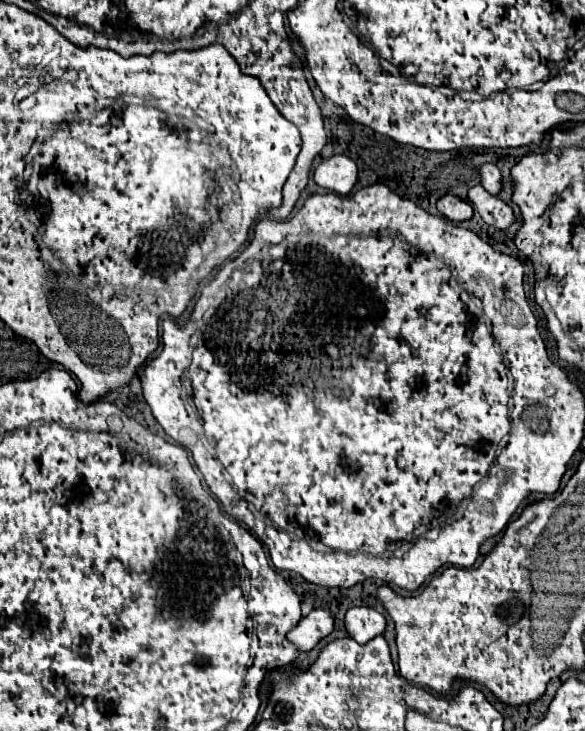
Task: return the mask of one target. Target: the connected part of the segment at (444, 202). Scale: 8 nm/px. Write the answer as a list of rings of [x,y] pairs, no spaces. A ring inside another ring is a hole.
[[[454,194],[442,196],[442,198],[438,200],[438,210],[440,210],[440,214],[444,214],[450,222],[464,222],[464,220],[470,220],[472,214],[474,214],[472,206],[470,206],[466,200],[462,200],[462,198],[454,196]]]

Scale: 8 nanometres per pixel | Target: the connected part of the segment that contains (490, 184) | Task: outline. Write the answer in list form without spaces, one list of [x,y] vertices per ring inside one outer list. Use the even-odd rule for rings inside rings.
[[[484,164],[480,168],[482,174],[482,186],[490,192],[490,194],[500,194],[502,190],[502,174],[494,164]]]

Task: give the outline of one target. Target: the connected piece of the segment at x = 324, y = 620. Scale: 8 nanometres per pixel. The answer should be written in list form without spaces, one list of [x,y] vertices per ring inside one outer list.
[[[312,610],[308,616],[304,616],[290,632],[288,640],[292,640],[302,652],[312,650],[322,638],[326,638],[334,630],[334,618],[328,610]]]

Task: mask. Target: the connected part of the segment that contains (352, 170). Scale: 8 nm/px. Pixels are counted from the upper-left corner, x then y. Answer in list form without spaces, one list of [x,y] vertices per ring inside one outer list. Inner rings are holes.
[[[332,156],[326,158],[316,170],[314,170],[314,182],[330,192],[336,192],[340,196],[350,194],[352,186],[356,184],[358,168],[354,160],[348,156]]]

